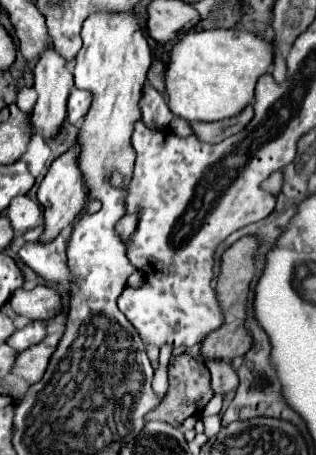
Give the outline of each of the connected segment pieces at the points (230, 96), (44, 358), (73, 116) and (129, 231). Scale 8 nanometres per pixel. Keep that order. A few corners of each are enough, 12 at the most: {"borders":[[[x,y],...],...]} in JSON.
{"borders":[[[246,30],[188,32],[166,70],[188,122],[238,116],[274,46]],[[64,330],[20,352],[12,374],[36,384]],[[74,88],[68,96],[68,120],[80,122],[88,114],[92,94]],[[138,216],[120,218],[116,232],[124,244],[138,226]]]}

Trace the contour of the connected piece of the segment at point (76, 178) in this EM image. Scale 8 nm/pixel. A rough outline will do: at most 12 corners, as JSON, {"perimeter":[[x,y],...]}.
{"perimeter":[[80,146],[56,158],[38,186],[50,242],[86,204]]}

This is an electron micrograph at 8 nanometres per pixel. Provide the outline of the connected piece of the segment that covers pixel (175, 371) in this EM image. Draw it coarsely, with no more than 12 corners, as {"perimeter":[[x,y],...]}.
{"perimeter":[[170,360],[170,388],[148,420],[180,426],[214,396],[206,364]]}

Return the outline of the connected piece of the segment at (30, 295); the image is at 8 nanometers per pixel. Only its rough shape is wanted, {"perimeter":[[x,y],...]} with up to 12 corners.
{"perimeter":[[20,288],[10,306],[20,316],[46,322],[62,312],[54,288]]}

